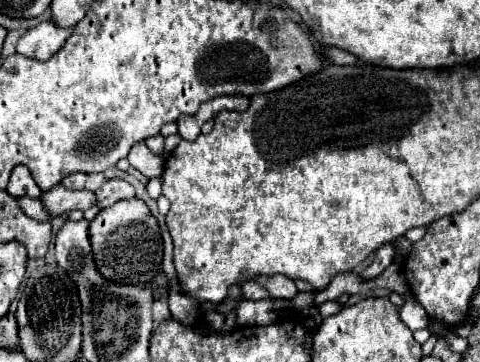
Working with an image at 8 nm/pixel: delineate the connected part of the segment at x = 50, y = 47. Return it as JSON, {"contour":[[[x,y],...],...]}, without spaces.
{"contour":[[[42,21],[20,37],[16,51],[30,59],[48,61],[64,47],[64,41],[72,35],[72,29],[74,27],[58,27],[54,21]]]}

